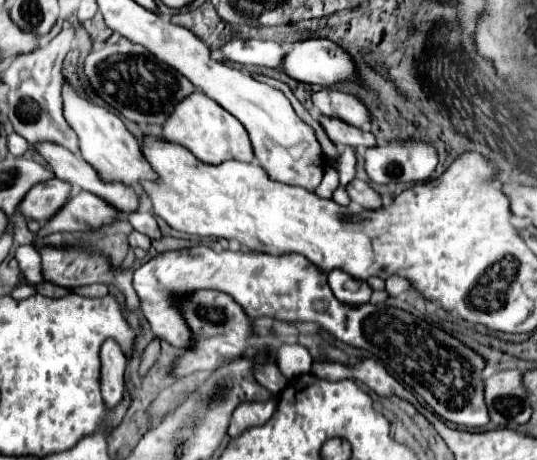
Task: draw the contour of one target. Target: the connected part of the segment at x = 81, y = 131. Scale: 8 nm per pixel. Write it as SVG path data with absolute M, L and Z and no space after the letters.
M67 83L63 85L63 99L65 99L65 119L79 135L79 149L83 159L97 171L103 183L119 181L127 187L133 187L139 195L143 195L143 181L157 181L159 175L153 171L149 161L145 159L139 141L133 133L125 127L125 123L105 107L93 105L81 99Z

